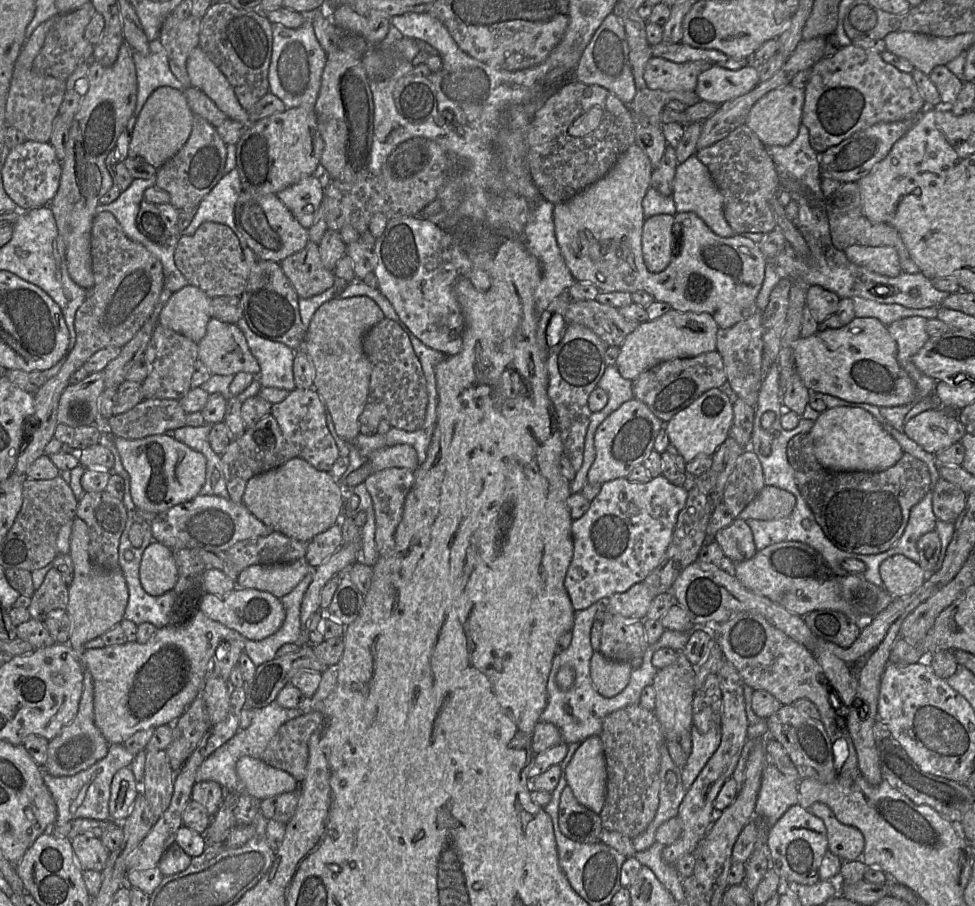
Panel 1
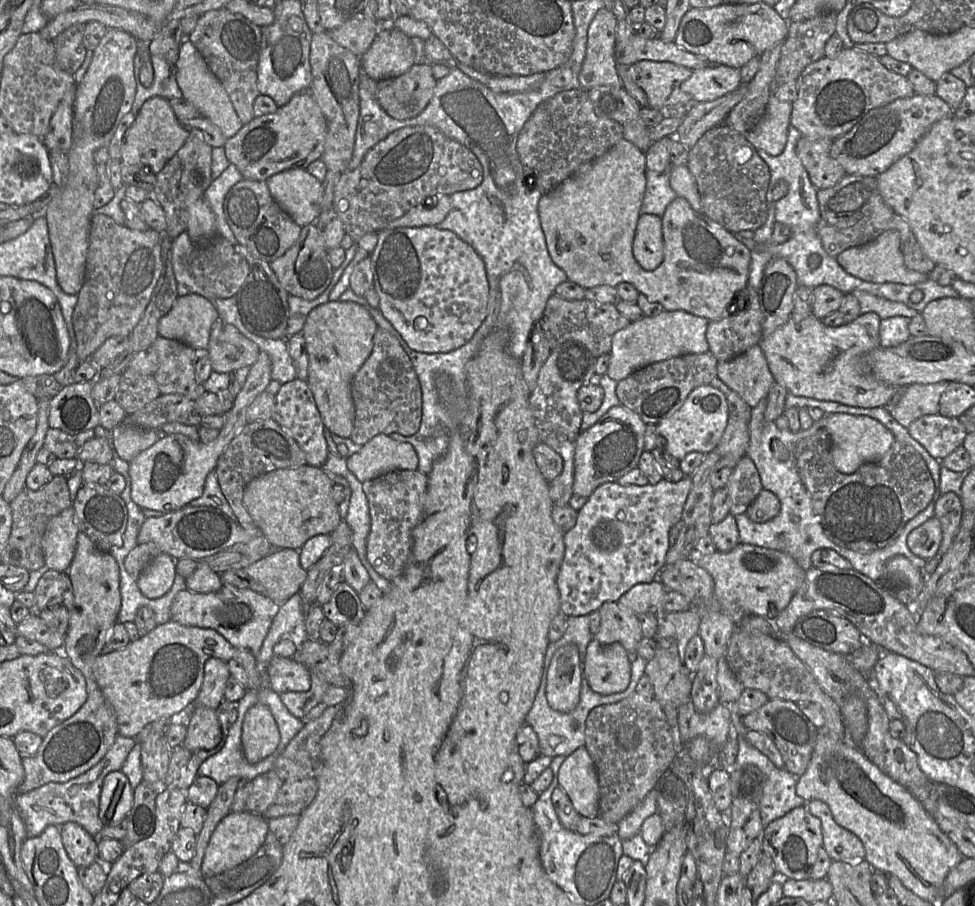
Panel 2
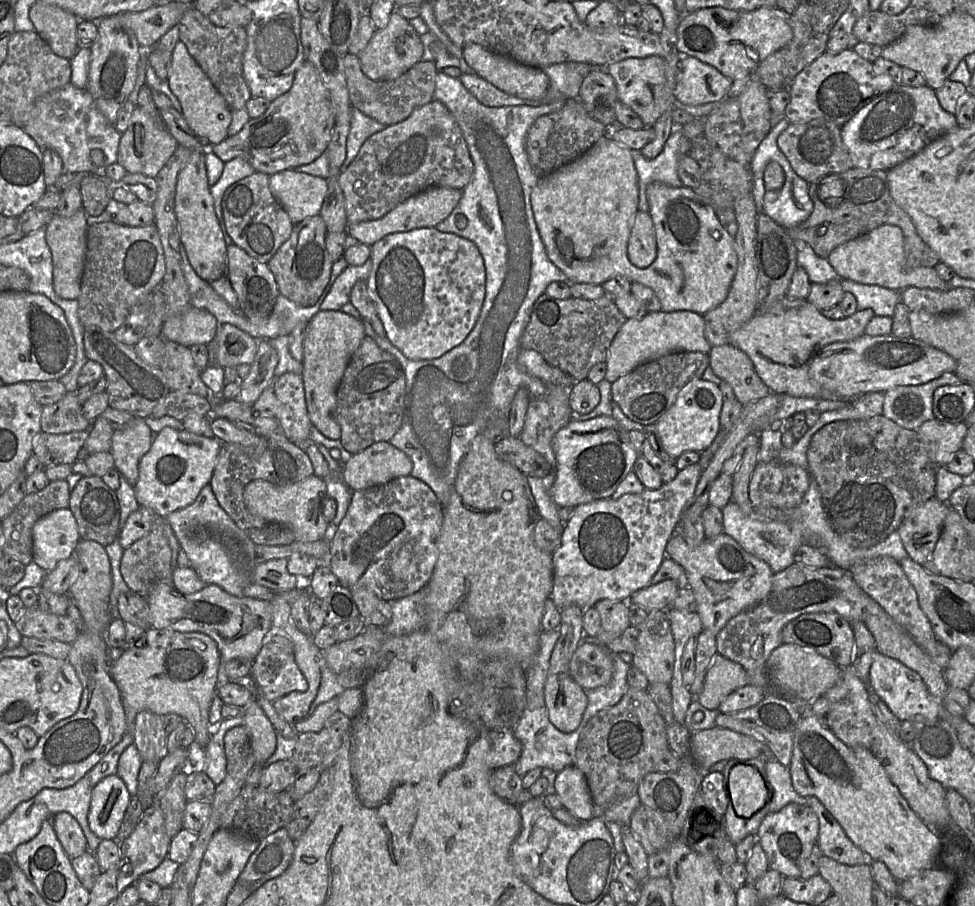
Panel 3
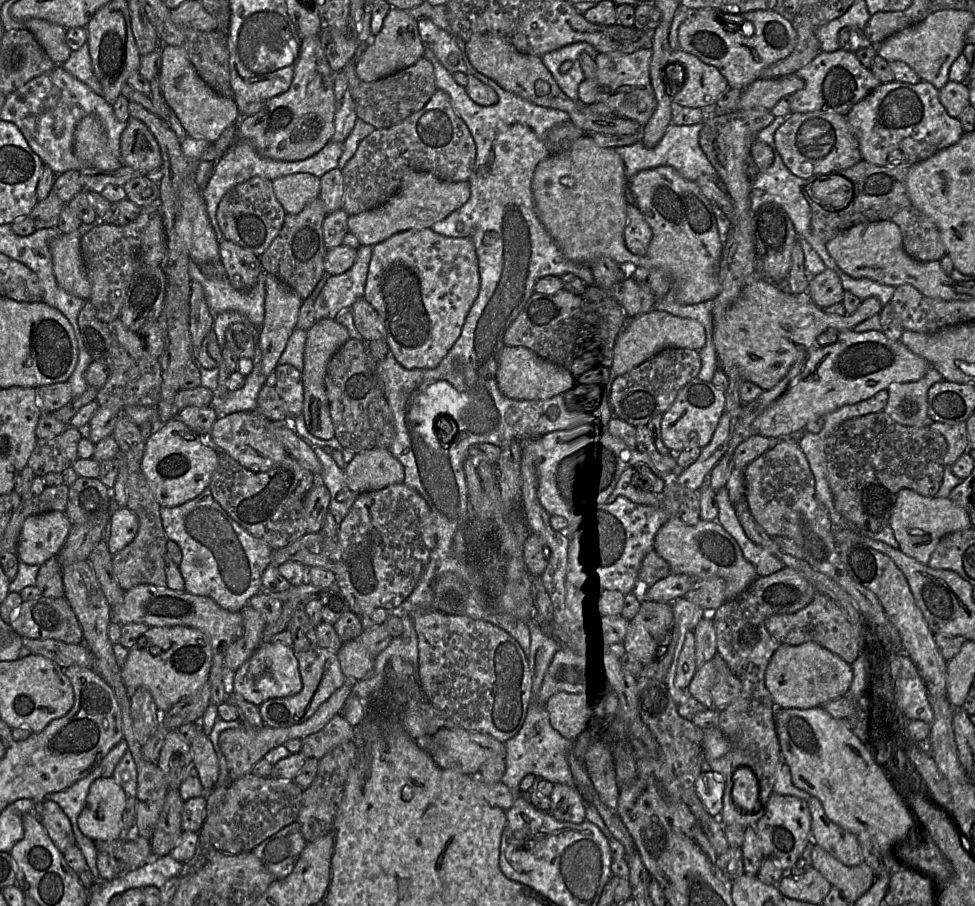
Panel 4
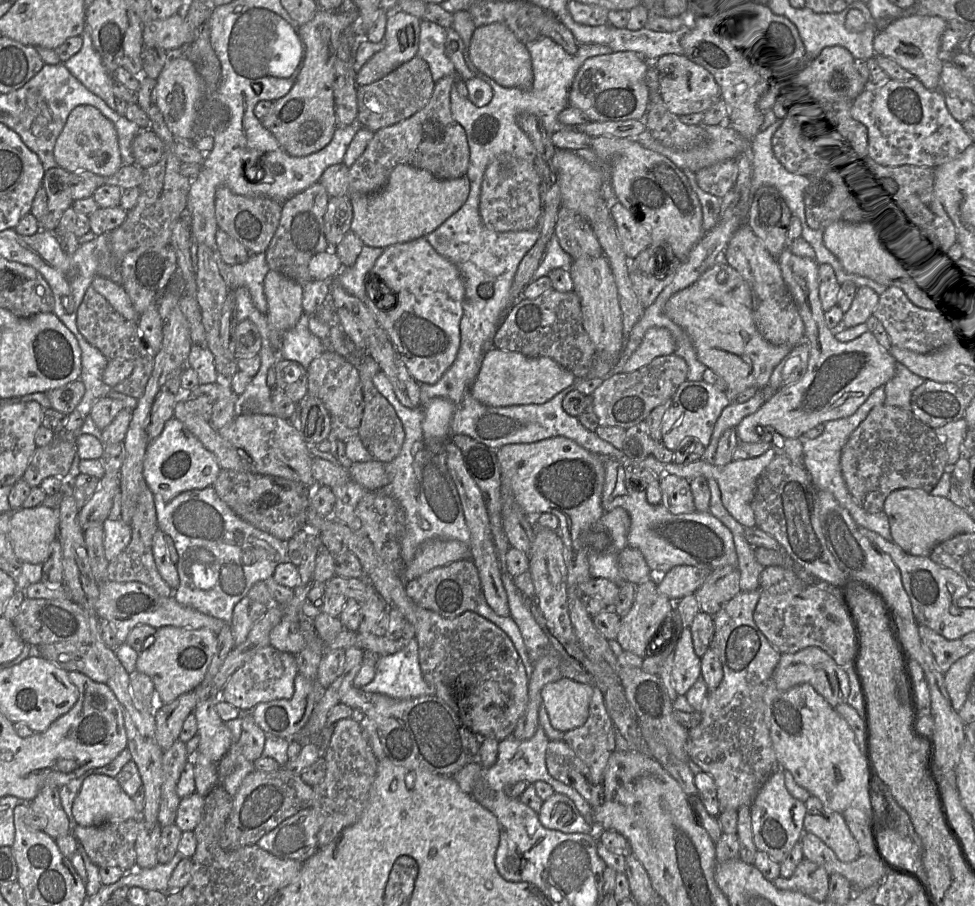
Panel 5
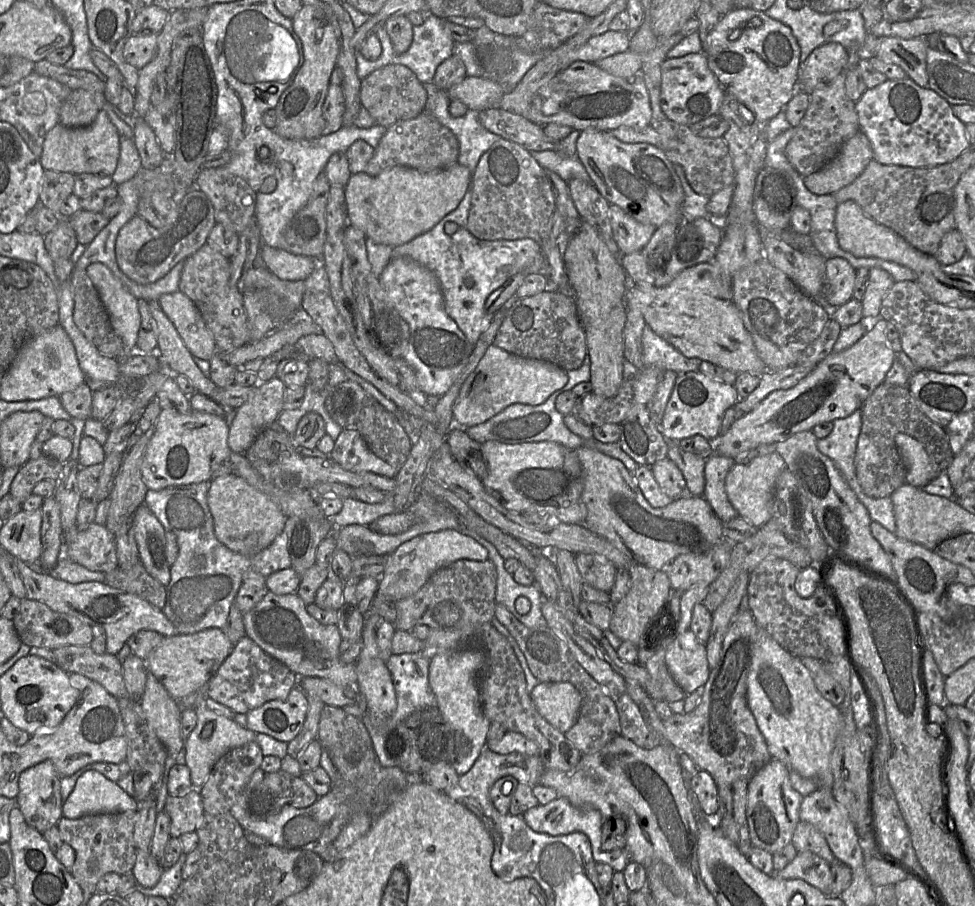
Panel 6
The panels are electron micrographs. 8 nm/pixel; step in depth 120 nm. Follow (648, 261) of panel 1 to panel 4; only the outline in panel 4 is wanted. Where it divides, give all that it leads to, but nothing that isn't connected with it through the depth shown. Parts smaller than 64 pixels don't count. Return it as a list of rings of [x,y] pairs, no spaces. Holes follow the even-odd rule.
[[[635,204],[627,205],[627,222],[624,229],[626,248],[634,255],[643,256],[652,239],[652,230]]]

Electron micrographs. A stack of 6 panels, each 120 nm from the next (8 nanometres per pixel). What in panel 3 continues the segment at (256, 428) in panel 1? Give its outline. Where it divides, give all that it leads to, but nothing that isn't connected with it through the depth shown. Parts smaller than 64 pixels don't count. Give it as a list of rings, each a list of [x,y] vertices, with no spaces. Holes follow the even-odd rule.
[[[284,434],[261,437],[256,447],[243,447],[237,443],[222,443],[217,462],[208,484],[226,513],[256,545],[289,545],[295,541],[294,533],[286,526],[270,523],[252,514],[244,502],[246,485],[263,479],[278,486],[287,486],[314,474],[312,462],[303,448]]]

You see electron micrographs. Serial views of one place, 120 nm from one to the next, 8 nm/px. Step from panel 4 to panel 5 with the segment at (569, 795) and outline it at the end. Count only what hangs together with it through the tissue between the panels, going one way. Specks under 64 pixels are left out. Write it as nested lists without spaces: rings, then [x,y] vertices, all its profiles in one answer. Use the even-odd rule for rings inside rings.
[[[556,792],[543,802],[538,817],[545,828],[563,833],[588,833],[598,838],[604,831],[589,824],[569,797]]]

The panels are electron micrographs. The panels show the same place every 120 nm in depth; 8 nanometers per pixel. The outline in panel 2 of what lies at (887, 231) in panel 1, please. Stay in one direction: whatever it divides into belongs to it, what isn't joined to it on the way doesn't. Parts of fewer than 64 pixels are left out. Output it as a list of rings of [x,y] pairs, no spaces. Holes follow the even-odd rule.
[[[846,174],[834,186],[819,189],[817,200],[820,209],[817,232],[828,255],[836,257],[848,248],[873,241],[886,230],[896,230],[900,234],[900,250],[907,269],[929,274],[936,266],[922,251],[909,223],[885,203],[876,177]]]

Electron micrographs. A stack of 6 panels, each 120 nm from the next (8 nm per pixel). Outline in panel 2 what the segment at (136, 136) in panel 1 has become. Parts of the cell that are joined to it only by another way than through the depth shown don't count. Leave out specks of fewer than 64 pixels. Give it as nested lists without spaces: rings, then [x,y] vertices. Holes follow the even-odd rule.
[[[154,96],[143,103],[126,131],[120,160],[129,165],[147,166],[156,175],[182,147],[189,133],[176,117],[168,99]]]

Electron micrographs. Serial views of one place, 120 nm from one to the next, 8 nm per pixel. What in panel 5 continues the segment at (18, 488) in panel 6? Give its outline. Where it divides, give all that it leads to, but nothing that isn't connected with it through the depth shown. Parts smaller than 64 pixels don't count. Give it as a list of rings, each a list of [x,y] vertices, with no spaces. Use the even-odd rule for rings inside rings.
[[[55,435],[47,445],[36,447],[22,479],[33,488],[50,476],[65,478],[76,452],[76,442]]]

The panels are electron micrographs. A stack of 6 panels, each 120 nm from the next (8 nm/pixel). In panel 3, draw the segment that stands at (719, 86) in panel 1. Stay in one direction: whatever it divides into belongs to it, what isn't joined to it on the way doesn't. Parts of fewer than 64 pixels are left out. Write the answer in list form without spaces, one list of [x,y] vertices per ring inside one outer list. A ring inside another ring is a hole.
[[[682,56],[674,94],[686,105],[720,102],[727,97],[732,82],[714,66],[692,56]]]

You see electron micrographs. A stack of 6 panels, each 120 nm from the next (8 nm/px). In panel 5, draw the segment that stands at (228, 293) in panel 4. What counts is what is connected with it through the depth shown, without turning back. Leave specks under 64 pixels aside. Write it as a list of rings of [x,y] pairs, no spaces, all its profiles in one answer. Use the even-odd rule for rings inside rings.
[[[250,253],[249,259],[242,264],[228,266],[221,263],[221,275],[229,289],[235,290],[241,286],[249,290],[254,306],[261,312],[267,312],[267,300],[264,293],[264,279],[269,268],[266,253]]]

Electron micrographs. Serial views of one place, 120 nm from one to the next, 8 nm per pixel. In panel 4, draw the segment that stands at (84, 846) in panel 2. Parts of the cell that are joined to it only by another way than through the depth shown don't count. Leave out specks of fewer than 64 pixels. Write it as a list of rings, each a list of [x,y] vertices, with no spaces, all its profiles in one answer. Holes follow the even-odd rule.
[[[44,799],[41,806],[40,821],[53,844],[63,853],[68,847],[76,844],[71,822],[54,801]]]

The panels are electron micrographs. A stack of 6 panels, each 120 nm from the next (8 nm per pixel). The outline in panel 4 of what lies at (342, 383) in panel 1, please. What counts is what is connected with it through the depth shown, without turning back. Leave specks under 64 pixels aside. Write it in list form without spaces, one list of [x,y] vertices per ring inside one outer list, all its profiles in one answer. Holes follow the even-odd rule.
[[[321,319],[307,331],[307,339],[304,351],[304,369],[302,381],[304,389],[303,418],[307,430],[313,436],[328,440],[335,437],[334,425],[330,416],[329,401],[325,386],[327,365],[332,356],[340,347],[350,339],[345,326],[336,322],[335,319]]]

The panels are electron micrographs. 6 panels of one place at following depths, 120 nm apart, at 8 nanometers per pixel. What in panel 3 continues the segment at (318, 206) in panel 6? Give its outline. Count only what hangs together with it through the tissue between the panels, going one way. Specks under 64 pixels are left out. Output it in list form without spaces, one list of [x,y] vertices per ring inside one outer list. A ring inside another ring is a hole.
[[[319,215],[294,225],[291,236],[267,263],[282,296],[304,306],[313,306],[324,291],[331,275],[333,261],[326,249],[326,224]]]

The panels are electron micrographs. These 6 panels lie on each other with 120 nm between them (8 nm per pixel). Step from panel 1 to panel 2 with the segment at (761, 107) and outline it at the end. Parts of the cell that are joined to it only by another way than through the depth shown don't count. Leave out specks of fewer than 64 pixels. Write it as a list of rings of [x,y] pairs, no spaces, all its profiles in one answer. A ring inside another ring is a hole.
[[[771,94],[764,116],[746,135],[757,149],[772,156],[780,155],[787,143],[792,102],[780,101]]]

